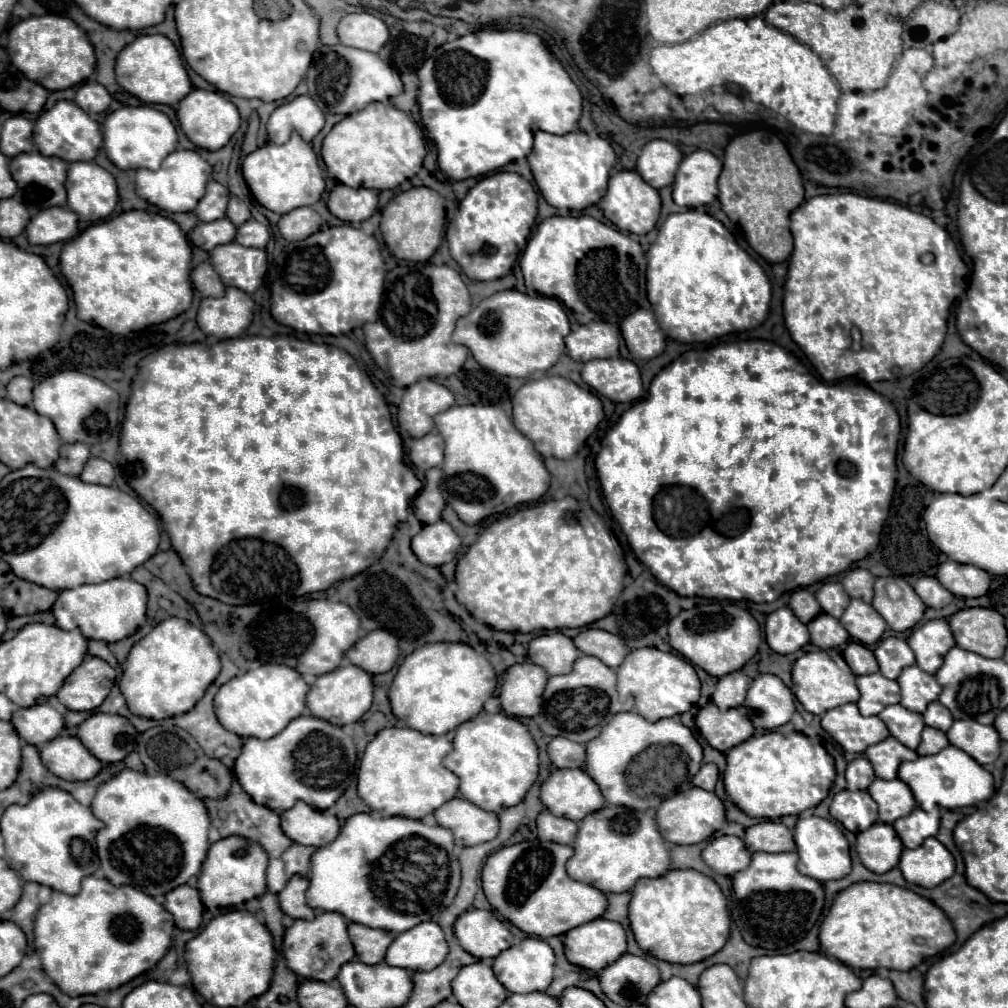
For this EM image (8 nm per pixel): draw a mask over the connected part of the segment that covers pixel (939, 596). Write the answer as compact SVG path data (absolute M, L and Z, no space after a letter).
M932 576L918 578L914 584L914 590L922 598L922 602L930 608L944 608L952 602L952 594Z

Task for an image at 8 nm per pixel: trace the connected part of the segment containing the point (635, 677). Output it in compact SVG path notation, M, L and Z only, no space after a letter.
M636 648L628 652L618 668L618 692L622 694L622 698L632 696L638 714L648 722L656 722L660 718L688 712L700 698L700 680L692 664L680 656L662 652L658 648Z

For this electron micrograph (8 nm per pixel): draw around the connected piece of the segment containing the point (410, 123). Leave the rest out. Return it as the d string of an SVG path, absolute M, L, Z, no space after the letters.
M372 102L358 114L350 114L344 120L340 120L324 138L322 142L322 160L326 162L328 174L336 178L338 182L350 186L350 188L376 188L376 190L388 190L400 186L404 180L418 174L424 160L424 136L422 128L402 110L394 106L386 106L382 102Z

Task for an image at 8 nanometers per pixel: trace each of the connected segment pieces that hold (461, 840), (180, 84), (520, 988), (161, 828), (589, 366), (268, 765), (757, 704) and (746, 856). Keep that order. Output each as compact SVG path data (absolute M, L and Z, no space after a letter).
M452 798L444 802L434 818L440 826L454 832L458 846L474 846L478 842L488 842L498 834L498 816L490 814L464 798Z
M162 34L138 36L132 44L128 44L116 58L116 80L126 92L146 104L174 106L192 90L176 46Z
M526 938L520 944L512 946L510 950L504 950L498 958L494 958L492 970L498 978L498 982L508 990L508 992L518 992L518 994L528 994L528 992L544 992L552 978L554 978L554 952L552 948L540 940L540 938Z
M124 768L98 786L90 808L92 814L106 824L96 836L96 852L106 878L116 886L130 884L150 896L158 896L168 894L174 890L174 886L186 884L190 876L196 876L200 872L200 866L210 848L210 814L204 800L186 790L182 782L176 782L168 774L152 776L148 772Z
M626 358L590 360L582 368L582 380L584 378L592 390L612 402L634 402L644 392L638 366Z
M314 716L294 718L278 736L268 740L246 738L242 754L234 764L234 774L252 800L278 812L290 810L296 800L304 800L318 810L328 810L348 788L354 770L354 740L340 726Z
M760 674L752 680L744 706L748 708L750 722L764 730L784 726L796 710L794 694L774 674Z
M720 836L708 842L708 846L702 850L702 860L716 874L734 876L738 870L744 870L750 864L750 852L744 848L740 838Z

